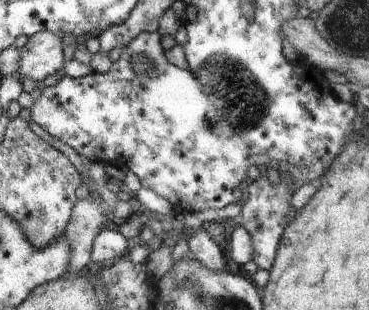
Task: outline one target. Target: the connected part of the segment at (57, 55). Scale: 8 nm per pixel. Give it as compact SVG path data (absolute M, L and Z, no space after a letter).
M49 31L29 37L25 46L20 50L16 76L20 80L29 78L41 85L46 77L63 70L66 61L61 40Z

